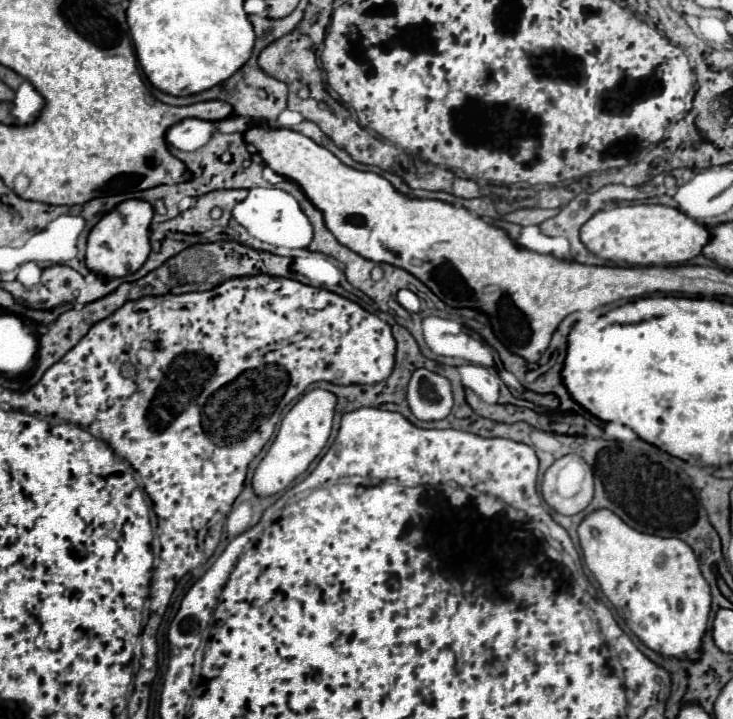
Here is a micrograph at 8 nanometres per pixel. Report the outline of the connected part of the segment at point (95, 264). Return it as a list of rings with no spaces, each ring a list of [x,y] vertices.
[[[125,199],[121,201],[113,211],[109,211],[107,215],[103,215],[99,219],[99,223],[91,229],[89,239],[87,239],[87,267],[93,273],[99,273],[103,277],[123,277],[127,273],[137,271],[149,251],[149,225],[153,219],[153,207],[151,203],[143,201],[143,199]]]

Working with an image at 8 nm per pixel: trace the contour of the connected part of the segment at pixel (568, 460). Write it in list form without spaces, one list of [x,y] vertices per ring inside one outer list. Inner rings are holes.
[[[565,455],[545,471],[541,495],[557,513],[575,515],[593,497],[593,469],[579,455]]]

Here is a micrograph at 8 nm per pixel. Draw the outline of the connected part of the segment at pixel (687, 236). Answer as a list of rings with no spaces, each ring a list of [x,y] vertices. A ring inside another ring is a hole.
[[[623,205],[595,213],[581,227],[581,241],[597,257],[627,265],[679,265],[701,255],[711,233],[705,225],[669,205]]]

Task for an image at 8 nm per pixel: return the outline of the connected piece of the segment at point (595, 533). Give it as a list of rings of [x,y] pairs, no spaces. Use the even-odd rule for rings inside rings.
[[[593,511],[583,517],[577,527],[581,551],[585,565],[597,579],[603,595],[613,603],[619,617],[625,619],[629,629],[653,651],[679,657],[679,659],[699,659],[701,655],[701,637],[707,627],[709,609],[711,609],[711,593],[709,585],[701,575],[699,561],[693,549],[681,539],[665,539],[659,535],[649,535],[635,531],[619,515],[613,511]]]

